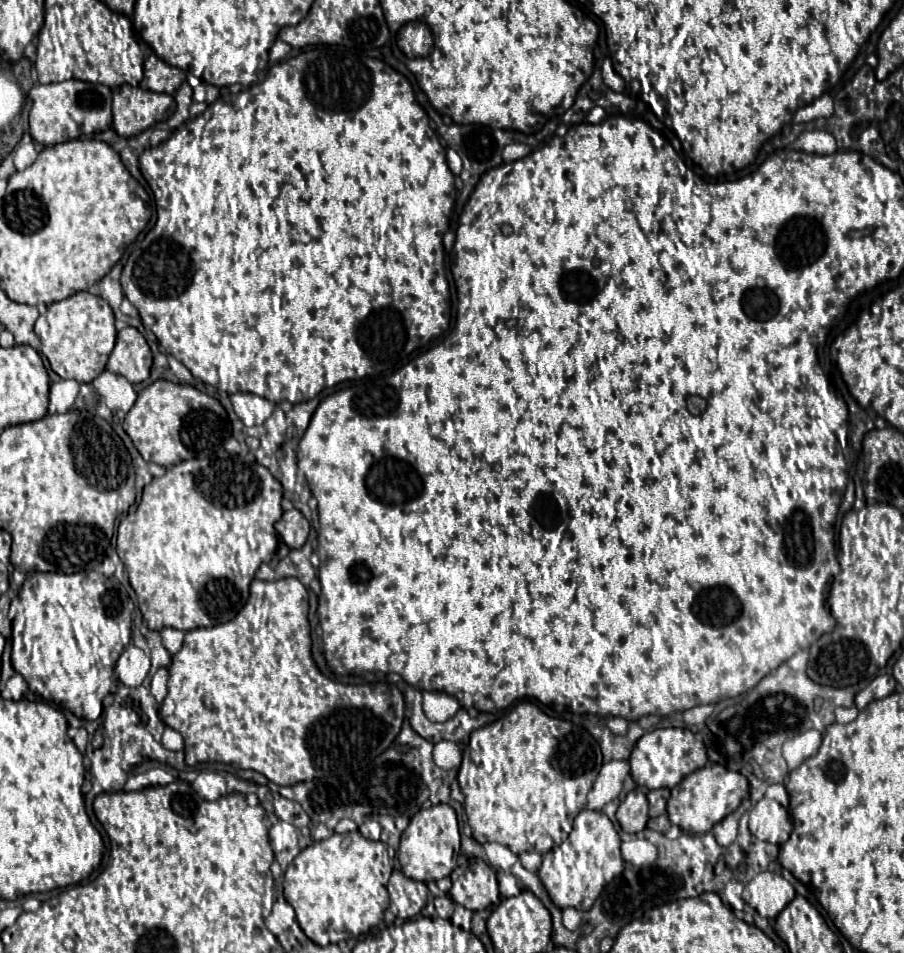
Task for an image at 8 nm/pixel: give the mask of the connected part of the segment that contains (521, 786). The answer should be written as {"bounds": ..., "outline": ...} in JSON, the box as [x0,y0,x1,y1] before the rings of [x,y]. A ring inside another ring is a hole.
{"bounds":[457,702,603,852],"outline":[[[519,702],[505,718],[493,722],[493,724],[487,724],[483,728],[477,728],[475,732],[471,732],[469,743],[464,749],[463,759],[458,771],[457,781],[461,788],[461,792],[464,795],[464,810],[467,812],[467,820],[471,824],[471,830],[473,830],[473,838],[479,842],[479,844],[485,844],[485,842],[499,842],[499,844],[505,844],[511,848],[511,852],[529,852],[535,848],[537,840],[543,836],[543,834],[549,834],[555,844],[559,844],[563,840],[563,826],[572,825],[573,818],[585,808],[587,804],[587,792],[591,790],[599,770],[601,770],[601,764],[603,764],[603,756],[601,756],[601,748],[597,744],[597,740],[583,728],[583,726],[577,726],[577,724],[571,724],[571,722],[563,722],[563,720],[555,720],[555,718],[549,718],[545,712],[541,712],[535,704],[531,702]]]}

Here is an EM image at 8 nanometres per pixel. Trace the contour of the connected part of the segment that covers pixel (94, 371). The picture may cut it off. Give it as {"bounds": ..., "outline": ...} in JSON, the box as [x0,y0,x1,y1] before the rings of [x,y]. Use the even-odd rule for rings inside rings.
{"bounds":[35,292,117,384],"outline":[[[77,292],[61,302],[49,304],[47,312],[35,324],[35,334],[41,340],[41,352],[49,360],[51,370],[61,378],[73,378],[81,384],[93,382],[105,370],[117,340],[111,306],[89,292]]]}

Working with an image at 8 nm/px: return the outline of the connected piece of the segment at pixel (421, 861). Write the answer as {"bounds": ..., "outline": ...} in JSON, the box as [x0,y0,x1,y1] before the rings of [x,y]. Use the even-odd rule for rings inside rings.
{"bounds":[399,804,459,882],"outline":[[[437,804],[427,810],[419,810],[407,830],[401,834],[401,846],[399,846],[399,862],[405,876],[419,882],[429,880],[441,880],[449,876],[455,868],[455,856],[459,850],[459,824],[457,814],[449,804]]]}

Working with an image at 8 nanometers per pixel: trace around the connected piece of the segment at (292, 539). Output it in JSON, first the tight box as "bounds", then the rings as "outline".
{"bounds":[275,508,309,550],"outline":[[[293,508],[283,514],[283,518],[275,524],[275,530],[279,532],[283,542],[291,550],[297,550],[305,544],[305,540],[309,536],[309,522],[305,520],[305,516],[299,510]]]}

